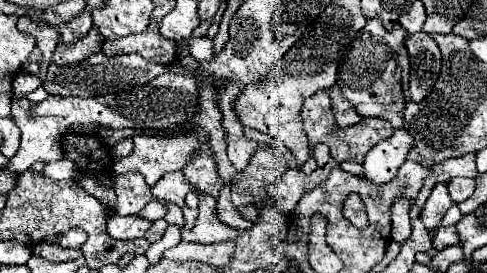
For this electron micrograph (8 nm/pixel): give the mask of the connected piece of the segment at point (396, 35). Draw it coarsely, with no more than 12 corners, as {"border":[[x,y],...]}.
{"border":[[401,25],[353,37],[337,83],[361,117],[403,127]]}

